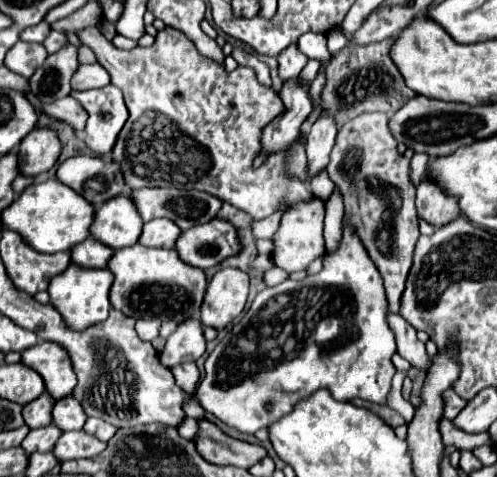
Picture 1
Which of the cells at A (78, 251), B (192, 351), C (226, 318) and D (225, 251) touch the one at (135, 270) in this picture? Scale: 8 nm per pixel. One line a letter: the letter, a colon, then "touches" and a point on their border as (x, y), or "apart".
A: touches (109, 259)
B: touches (188, 318)
C: touches (202, 298)
D: touches (187, 263)

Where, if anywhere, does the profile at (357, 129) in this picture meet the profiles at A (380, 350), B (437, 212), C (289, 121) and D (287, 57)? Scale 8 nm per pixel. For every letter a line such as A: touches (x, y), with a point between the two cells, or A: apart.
A: touches (372, 261)
B: touches (415, 204)
C: apart
D: apart

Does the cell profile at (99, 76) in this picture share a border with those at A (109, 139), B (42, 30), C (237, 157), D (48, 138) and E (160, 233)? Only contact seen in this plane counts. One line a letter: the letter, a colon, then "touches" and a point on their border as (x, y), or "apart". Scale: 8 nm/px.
A: touches (90, 89)
B: apart
C: touches (106, 71)
D: apart
E: apart

